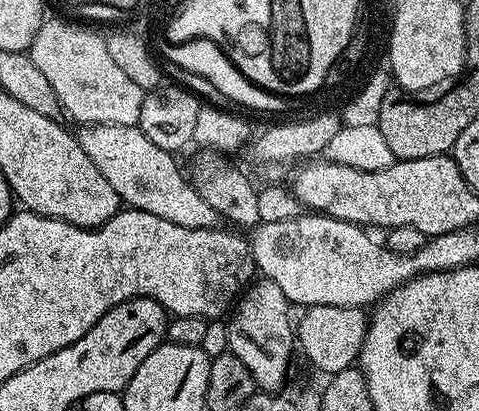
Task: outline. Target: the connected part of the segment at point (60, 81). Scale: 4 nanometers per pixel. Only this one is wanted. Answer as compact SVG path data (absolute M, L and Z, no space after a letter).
M46 19L27 52L35 67L47 75L47 83L55 89L64 116L78 121L78 126L137 125L146 90L123 75L115 59L111 59L111 51L107 51L104 36L69 21Z

